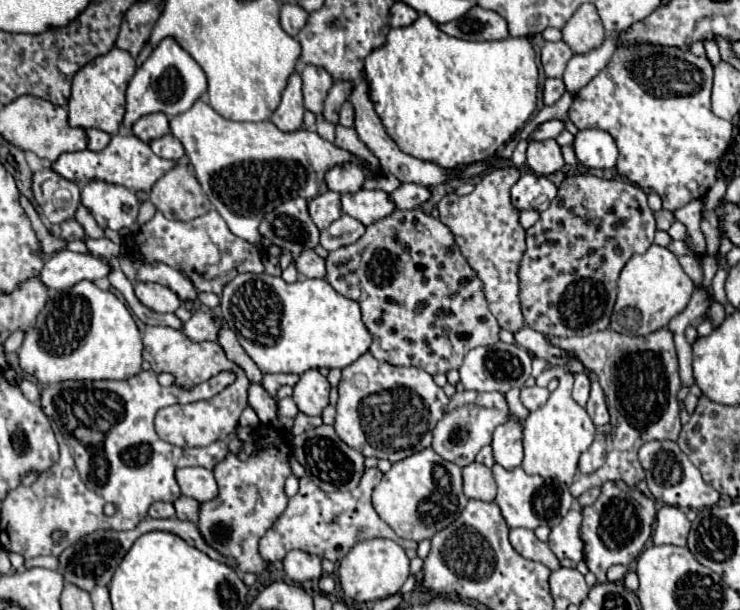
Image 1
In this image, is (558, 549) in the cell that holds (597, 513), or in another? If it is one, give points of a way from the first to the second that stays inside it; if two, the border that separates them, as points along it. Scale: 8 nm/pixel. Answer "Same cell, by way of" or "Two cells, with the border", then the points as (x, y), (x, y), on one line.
Two cells, with the border (581, 509), (581, 515), (583, 516), (583, 520), (581, 523), (580, 534), (581, 539), (583, 539), (583, 543), (585, 543), (584, 561)

